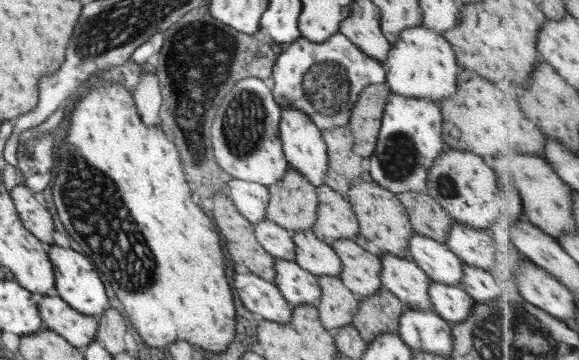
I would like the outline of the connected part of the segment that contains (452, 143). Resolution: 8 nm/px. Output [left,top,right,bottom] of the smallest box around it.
[438,68,546,156]

